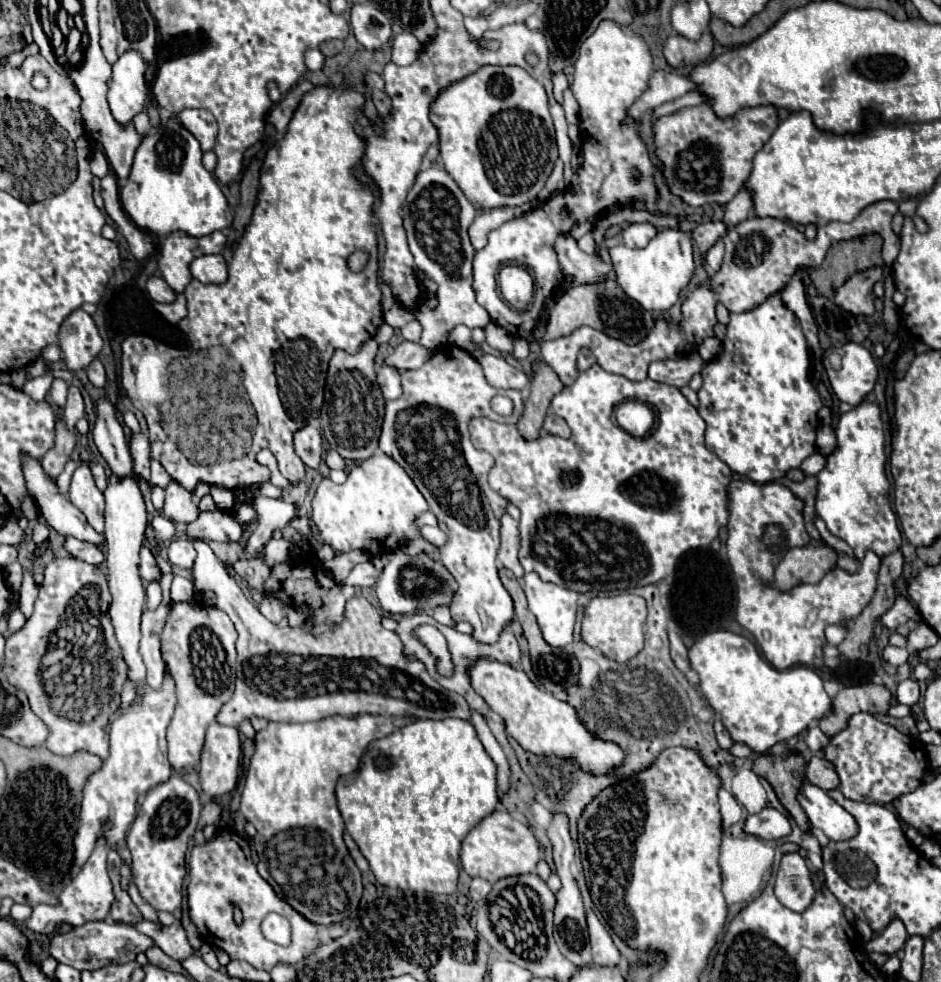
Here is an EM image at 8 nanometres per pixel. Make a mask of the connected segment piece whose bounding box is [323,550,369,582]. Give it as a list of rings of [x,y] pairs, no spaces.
[[[353,550],[353,552],[347,552],[347,554],[341,554],[341,552],[339,552],[339,554],[335,554],[333,560],[325,560],[323,566],[335,576],[335,580],[343,582],[343,580],[347,578],[349,570],[351,570],[355,564],[363,562],[363,560],[369,560],[369,556],[367,556],[363,550]]]

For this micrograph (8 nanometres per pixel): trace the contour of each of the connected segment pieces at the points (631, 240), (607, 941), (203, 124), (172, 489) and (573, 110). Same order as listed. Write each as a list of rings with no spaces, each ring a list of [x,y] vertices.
[[[641,222],[641,224],[629,224],[621,236],[623,236],[623,242],[629,246],[629,248],[645,248],[649,244],[649,240],[657,234],[657,228],[649,222]]]
[[[587,910],[587,926],[591,936],[591,948],[593,948],[593,962],[603,966],[615,966],[621,962],[621,954],[617,946],[611,940],[611,934],[605,930],[601,920],[595,916],[593,910]]]
[[[183,110],[179,112],[181,124],[199,140],[203,152],[215,146],[217,138],[217,120],[209,110]]]
[[[175,480],[169,482],[169,486],[165,488],[165,506],[163,506],[163,514],[167,518],[171,518],[173,522],[193,522],[199,516],[199,500],[201,496],[205,496],[209,492],[209,486],[205,482],[199,482],[197,488],[193,492],[185,490],[181,484],[177,484]]]
[[[570,87],[564,92],[563,108],[565,108],[565,117],[568,124],[579,126],[579,104],[577,104],[577,100],[575,100]]]

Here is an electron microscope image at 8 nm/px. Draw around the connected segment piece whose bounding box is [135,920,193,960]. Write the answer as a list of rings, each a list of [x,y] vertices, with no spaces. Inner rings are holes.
[[[143,920],[135,928],[143,934],[147,934],[167,956],[171,956],[175,960],[181,960],[181,958],[187,958],[193,954],[181,922],[175,922],[173,926],[157,926],[149,920]]]

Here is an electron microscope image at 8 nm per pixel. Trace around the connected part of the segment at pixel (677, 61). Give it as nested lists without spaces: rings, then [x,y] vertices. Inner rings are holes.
[[[705,30],[699,40],[687,40],[685,36],[671,34],[663,48],[663,56],[673,68],[705,62],[711,56],[711,52],[713,52],[713,36],[709,30]]]

